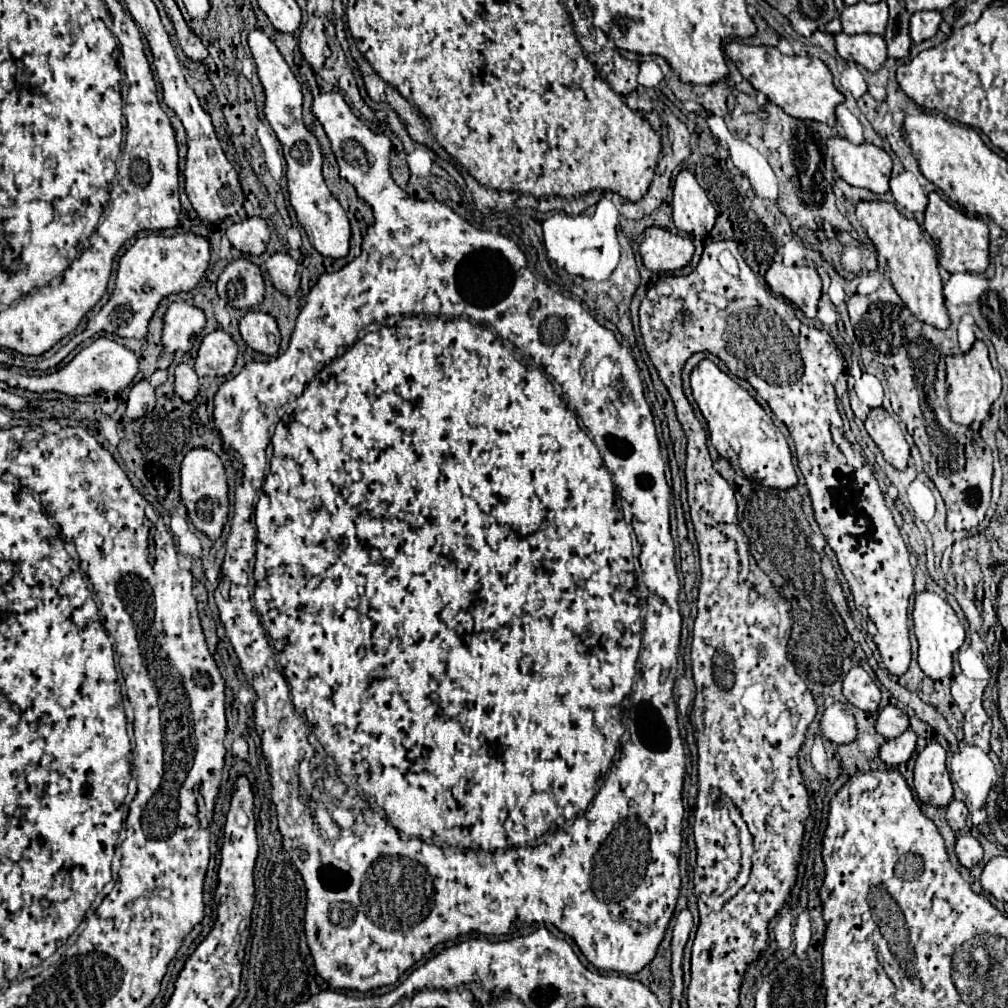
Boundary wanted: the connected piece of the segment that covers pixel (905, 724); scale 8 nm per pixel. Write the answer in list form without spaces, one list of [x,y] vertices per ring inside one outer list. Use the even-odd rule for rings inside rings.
[[[887,706],[879,712],[875,728],[885,740],[891,740],[909,728],[909,716],[897,706]]]

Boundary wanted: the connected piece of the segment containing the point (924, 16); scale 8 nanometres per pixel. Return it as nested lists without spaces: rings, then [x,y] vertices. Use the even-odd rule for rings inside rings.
[[[917,12],[911,16],[909,34],[915,44],[921,44],[927,38],[933,38],[939,30],[941,14],[939,12]]]

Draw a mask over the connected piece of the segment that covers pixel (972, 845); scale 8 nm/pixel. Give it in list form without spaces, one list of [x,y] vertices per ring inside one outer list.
[[[959,836],[955,844],[955,854],[959,858],[959,864],[965,868],[973,868],[983,858],[983,848],[973,836]]]

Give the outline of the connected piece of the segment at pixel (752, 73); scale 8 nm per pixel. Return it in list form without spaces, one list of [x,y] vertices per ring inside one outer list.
[[[735,40],[725,44],[725,54],[735,62],[737,70],[753,84],[755,90],[763,92],[789,116],[835,126],[835,106],[841,104],[845,98],[833,86],[831,70],[819,58],[785,56],[775,46],[747,46]]]

